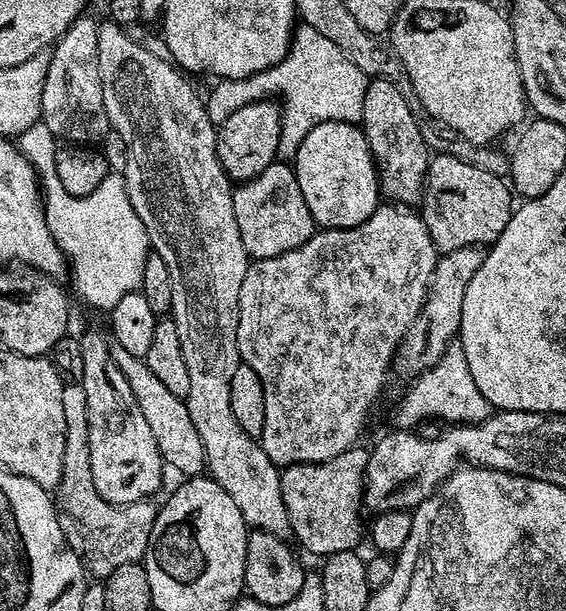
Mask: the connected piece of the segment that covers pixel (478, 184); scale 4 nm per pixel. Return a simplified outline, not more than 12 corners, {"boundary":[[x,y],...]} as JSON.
{"boundary":[[451,155],[420,214],[439,252],[485,248],[516,206],[505,178]]}

